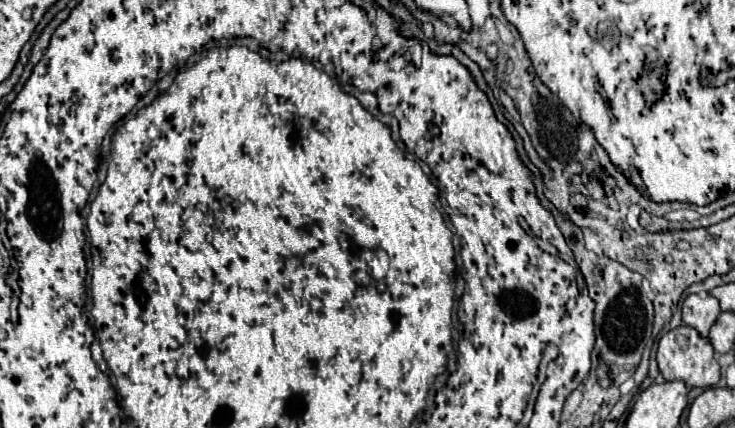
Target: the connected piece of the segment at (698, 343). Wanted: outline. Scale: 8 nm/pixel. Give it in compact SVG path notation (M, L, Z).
M679 326L675 330L669 330L661 340L657 348L657 364L659 372L665 380L683 380L687 386L699 386L709 388L719 382L719 364L715 358L715 352L711 344L707 344L707 338L699 336L691 326Z

